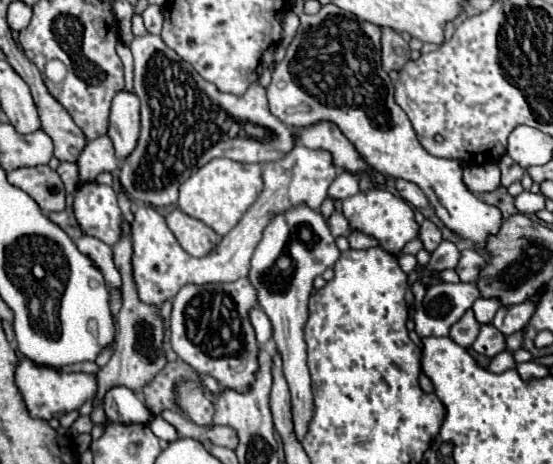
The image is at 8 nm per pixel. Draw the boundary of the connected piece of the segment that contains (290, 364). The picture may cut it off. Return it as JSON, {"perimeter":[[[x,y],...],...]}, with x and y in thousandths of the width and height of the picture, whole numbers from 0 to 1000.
{"perimeter":[[[539,440],[510,461],[499,461],[485,478],[474,517],[459,539],[456,578],[448,591],[459,621],[467,621],[467,655],[492,694],[499,754],[514,776],[514,810],[521,819],[528,853],[532,940],[539,953],[550,948],[557,914],[568,897],[568,853],[553,789],[553,737],[546,724],[546,707],[557,681],[557,642],[568,599],[579,595],[590,578],[600,578],[611,552],[615,539],[604,526],[586,466],[575,453],[564,453],[557,440]]]}

